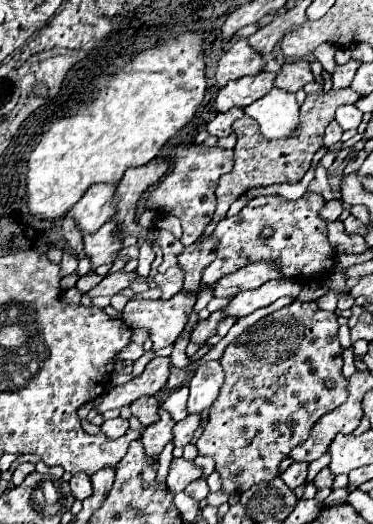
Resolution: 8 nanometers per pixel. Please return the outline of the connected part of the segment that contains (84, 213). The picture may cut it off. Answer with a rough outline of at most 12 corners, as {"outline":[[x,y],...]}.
{"outline":[[91,185],[69,215],[83,235],[113,215],[113,185]]}

